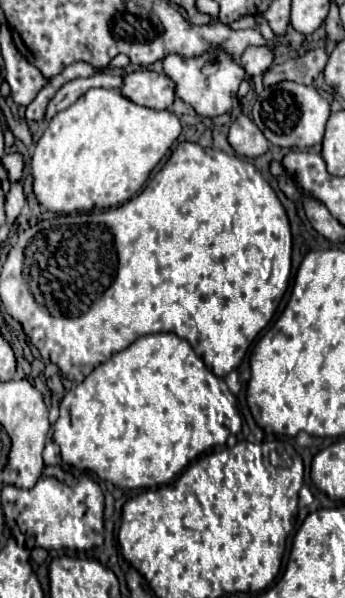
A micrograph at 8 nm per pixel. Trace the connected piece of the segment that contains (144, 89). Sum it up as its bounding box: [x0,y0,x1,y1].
[120,69,176,109]

